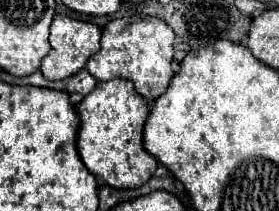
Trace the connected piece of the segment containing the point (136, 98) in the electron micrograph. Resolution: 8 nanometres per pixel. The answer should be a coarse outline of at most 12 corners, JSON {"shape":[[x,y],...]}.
{"shape":[[98,82],[76,110],[78,154],[122,190],[152,178],[148,108],[132,82]]}

